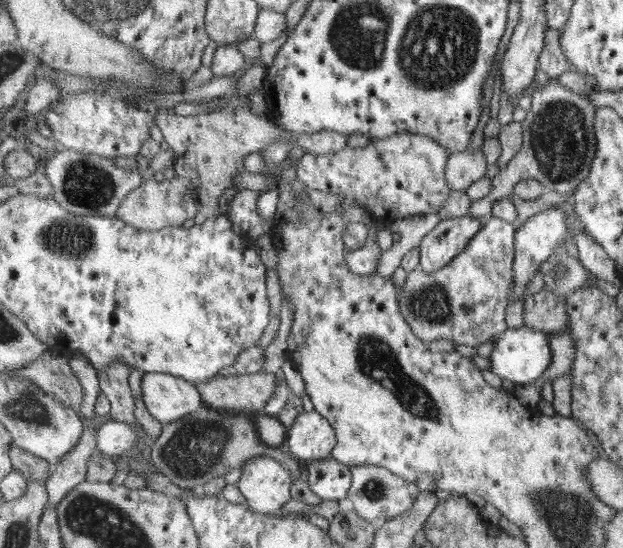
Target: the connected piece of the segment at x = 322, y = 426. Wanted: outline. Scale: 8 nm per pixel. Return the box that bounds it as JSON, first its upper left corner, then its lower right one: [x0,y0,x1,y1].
[286,410,336,462]

